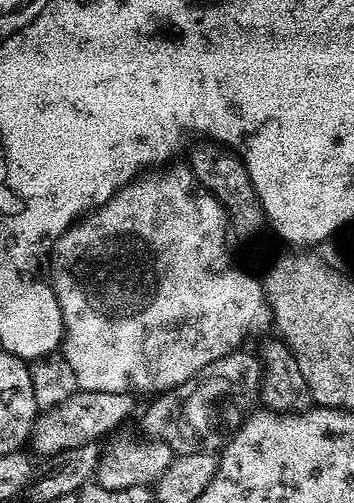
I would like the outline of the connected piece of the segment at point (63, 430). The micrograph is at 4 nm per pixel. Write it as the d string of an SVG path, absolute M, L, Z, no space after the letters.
M77 391L59 405L39 412L30 429L29 448L34 448L42 457L53 459L69 449L97 442L97 437L116 428L133 411L134 401L135 398L128 393Z

